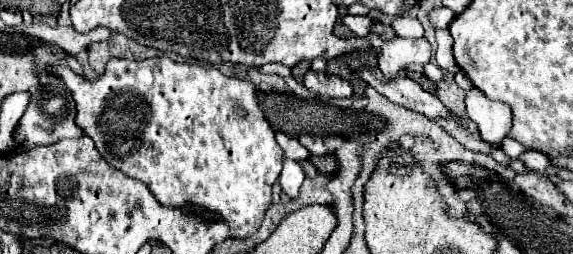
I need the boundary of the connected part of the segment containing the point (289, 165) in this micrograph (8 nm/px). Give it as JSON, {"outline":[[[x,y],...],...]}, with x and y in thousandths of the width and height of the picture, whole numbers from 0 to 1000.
{"outline":[[[497,634],[494,642],[494,673],[490,673],[490,697],[487,697],[487,720],[494,736],[494,760],[501,760],[504,783],[518,783],[522,776],[522,736],[532,705],[532,681],[525,665],[522,642],[515,634]]]}

